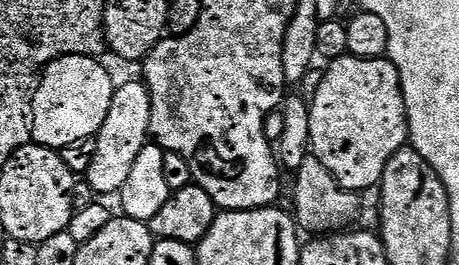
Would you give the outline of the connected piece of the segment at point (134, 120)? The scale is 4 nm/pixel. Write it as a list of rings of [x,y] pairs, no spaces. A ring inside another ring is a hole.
[[[143,81],[136,82],[120,82],[116,87],[116,94],[112,97],[112,107],[106,116],[106,120],[102,124],[100,133],[96,135],[94,141],[96,151],[93,159],[90,160],[86,173],[86,181],[96,196],[102,194],[119,195],[123,190],[126,180],[130,180],[130,170],[134,168],[134,162],[138,160],[138,156],[142,152],[142,148],[149,145],[150,131],[152,129],[152,97],[148,91],[148,87]]]

